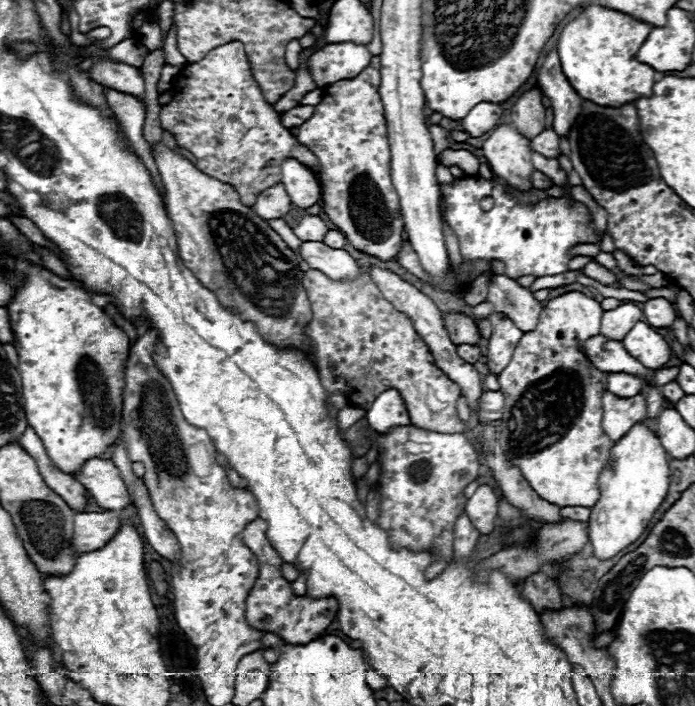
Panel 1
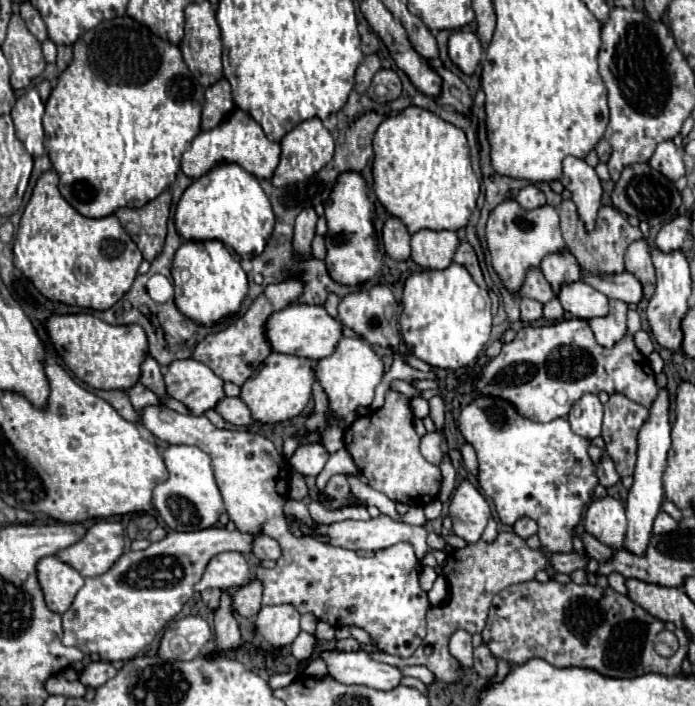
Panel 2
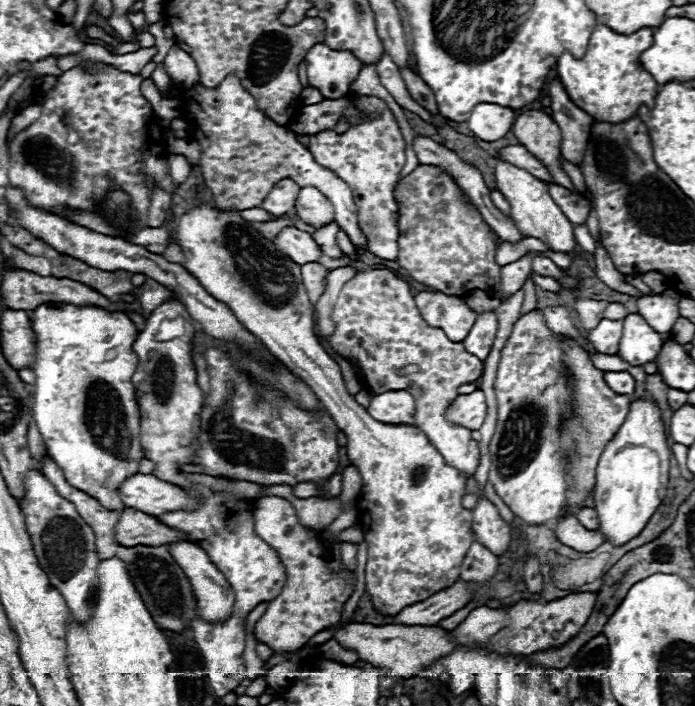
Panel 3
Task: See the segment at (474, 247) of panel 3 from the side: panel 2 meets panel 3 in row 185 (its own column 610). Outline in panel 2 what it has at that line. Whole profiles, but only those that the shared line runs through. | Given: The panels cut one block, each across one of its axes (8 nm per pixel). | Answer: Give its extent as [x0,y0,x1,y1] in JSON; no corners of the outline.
[602,394,650,476]

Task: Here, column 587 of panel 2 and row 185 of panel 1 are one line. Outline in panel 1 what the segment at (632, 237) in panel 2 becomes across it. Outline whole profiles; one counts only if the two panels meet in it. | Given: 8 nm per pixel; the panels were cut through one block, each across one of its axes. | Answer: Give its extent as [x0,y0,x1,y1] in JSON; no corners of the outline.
[160,42,318,206]

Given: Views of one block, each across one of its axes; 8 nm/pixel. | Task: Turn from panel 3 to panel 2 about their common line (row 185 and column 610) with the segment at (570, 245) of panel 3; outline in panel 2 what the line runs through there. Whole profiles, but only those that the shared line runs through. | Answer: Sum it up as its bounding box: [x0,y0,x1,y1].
[584,496,626,550]

